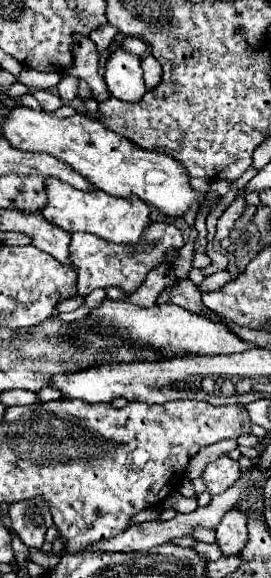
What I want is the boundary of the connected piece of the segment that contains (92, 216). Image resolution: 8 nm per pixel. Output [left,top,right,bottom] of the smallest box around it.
[41,178,151,244]

